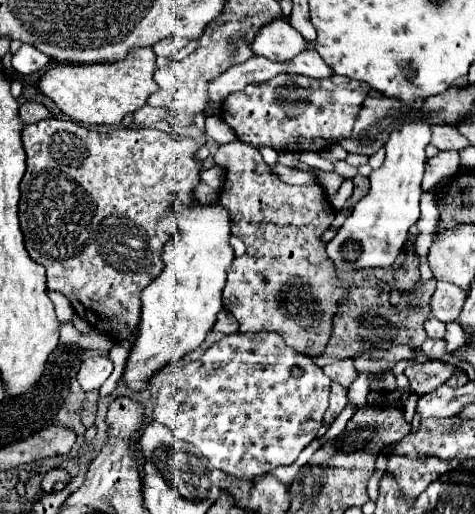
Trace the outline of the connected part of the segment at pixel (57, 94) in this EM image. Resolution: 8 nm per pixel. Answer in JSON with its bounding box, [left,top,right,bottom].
[40,47,158,125]

